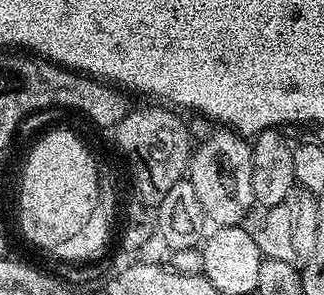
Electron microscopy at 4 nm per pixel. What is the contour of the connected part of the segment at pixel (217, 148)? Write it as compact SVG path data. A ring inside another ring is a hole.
M217 128L209 140L194 147L189 177L208 223L221 227L237 226L244 221L243 217L250 212L251 206L256 205L252 172L251 142L230 128Z

